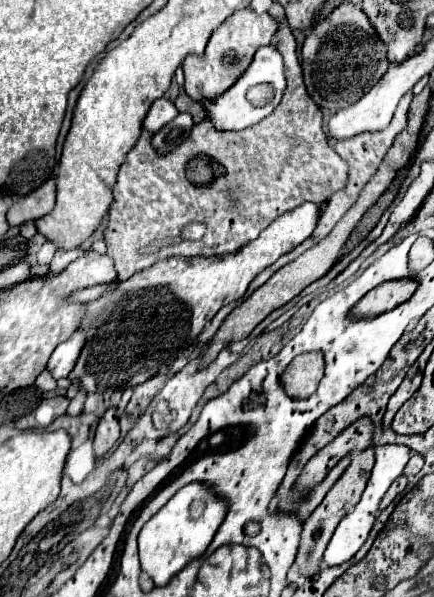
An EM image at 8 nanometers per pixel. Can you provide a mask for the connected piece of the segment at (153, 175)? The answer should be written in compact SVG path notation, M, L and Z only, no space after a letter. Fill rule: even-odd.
M284 20L278 34L278 52L284 58L284 70L286 70L286 90L276 106L276 110L260 120L258 124L248 126L246 130L238 132L220 132L216 130L208 120L196 124L192 128L192 134L182 146L168 154L158 154L152 146L152 134L148 130L142 132L138 144L128 154L126 162L122 164L118 172L118 180L114 186L114 202L110 206L108 214L108 226L104 230L104 238L108 244L108 256L114 260L118 280L130 278L130 274L144 270L152 266L158 260L170 258L170 256L220 256L226 252L236 252L244 244L258 238L258 234L278 216L294 210L302 202L314 202L324 204L334 192L342 190L348 182L348 164L334 152L334 148L328 144L322 112L314 104L314 100L308 96L306 86L302 82L302 68L296 56L296 40L288 28L288 22ZM206 154L222 166L222 176L214 178L214 182L208 188L196 186L186 178L186 164L190 158Z

